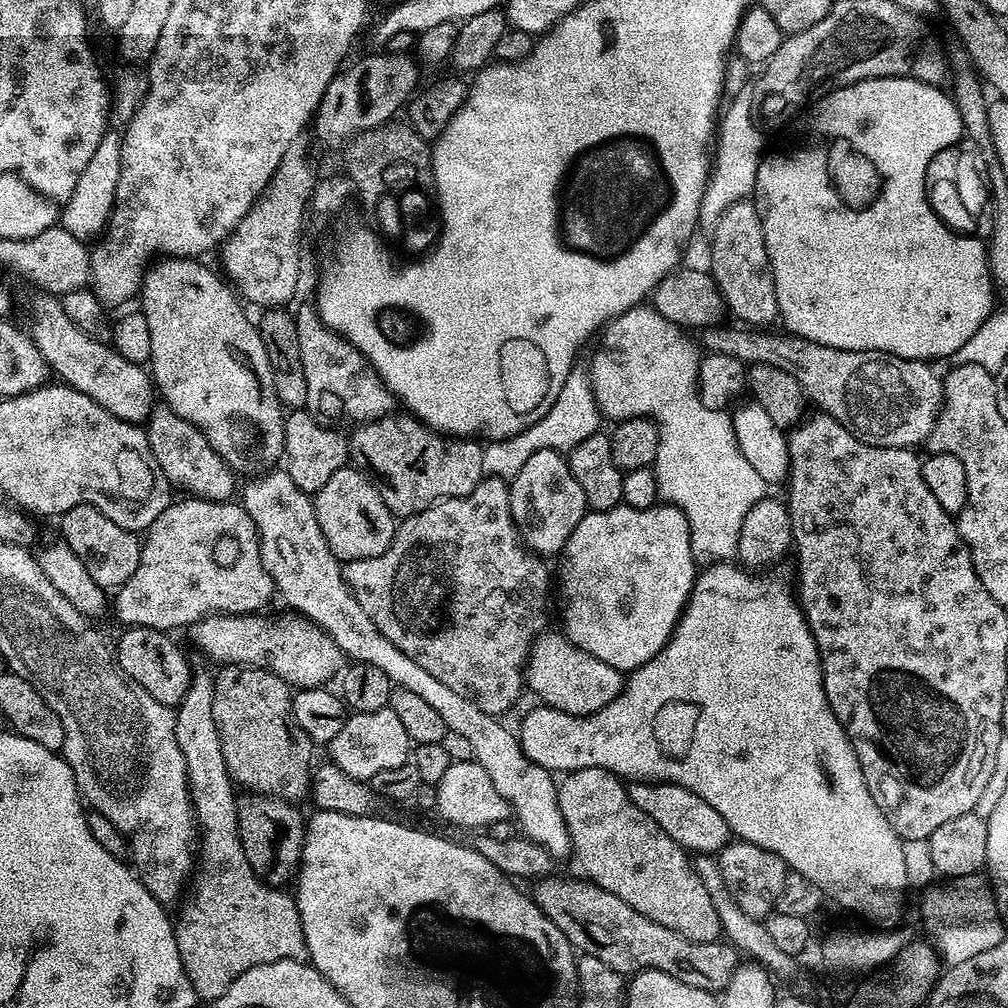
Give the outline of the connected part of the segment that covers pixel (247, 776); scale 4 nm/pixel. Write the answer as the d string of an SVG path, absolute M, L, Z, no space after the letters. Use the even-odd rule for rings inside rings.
M224 666L219 671L212 685L212 709L229 775L249 793L300 802L312 786L314 743L294 718L293 689L264 668Z

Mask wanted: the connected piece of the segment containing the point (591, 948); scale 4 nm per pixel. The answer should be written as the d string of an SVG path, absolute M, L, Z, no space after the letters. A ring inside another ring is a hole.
M540 878L530 889L530 895L536 904L562 930L577 953L593 956L606 962L614 971L621 974L635 974L655 970L665 972L686 986L694 986L703 992L723 993L725 986L738 967L738 953L731 944L699 944L650 922L638 910L626 906L622 898L602 890L587 879L552 880ZM737 959L737 960L736 960Z

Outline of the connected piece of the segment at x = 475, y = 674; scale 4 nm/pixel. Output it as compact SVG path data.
M485 478L480 485L468 496L441 500L439 504L430 506L413 516L405 516L396 525L396 533L387 550L378 558L372 558L372 572L374 572L374 590L364 590L364 560L350 560L343 565L344 580L348 589L354 594L358 606L366 610L366 618L374 622L374 626L402 654L414 658L418 666L430 670L438 682L446 682L450 690L462 694L467 700L473 700L486 714L497 718L503 717L503 712L508 712L516 704L516 699L526 688L526 665L528 651L532 649L532 641L537 635L545 631L544 611L548 608L548 568L543 559L535 552L529 550L520 538L520 531L516 529L514 518L510 514L510 498L508 497L509 485L501 479Z

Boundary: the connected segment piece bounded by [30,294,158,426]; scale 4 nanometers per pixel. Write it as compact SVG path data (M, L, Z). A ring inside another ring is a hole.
M36 294L32 300L32 341L38 346L49 367L61 376L67 387L84 392L110 414L137 426L143 425L152 414L158 396L147 367L127 361L111 343L88 336L66 318L63 303L52 294Z

